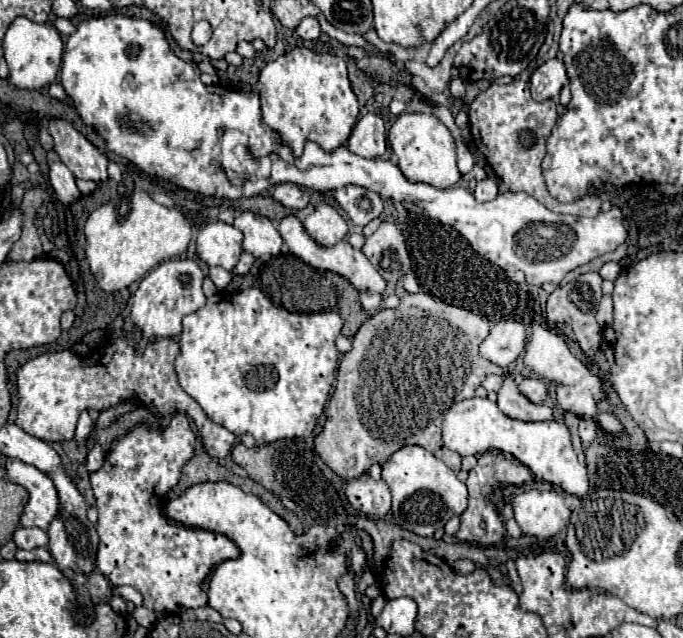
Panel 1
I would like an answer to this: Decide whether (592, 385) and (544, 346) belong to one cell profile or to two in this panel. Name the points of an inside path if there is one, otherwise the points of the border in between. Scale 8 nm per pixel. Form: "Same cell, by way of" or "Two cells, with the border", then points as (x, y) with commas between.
Same cell, by way of (579, 373), (553, 362)

